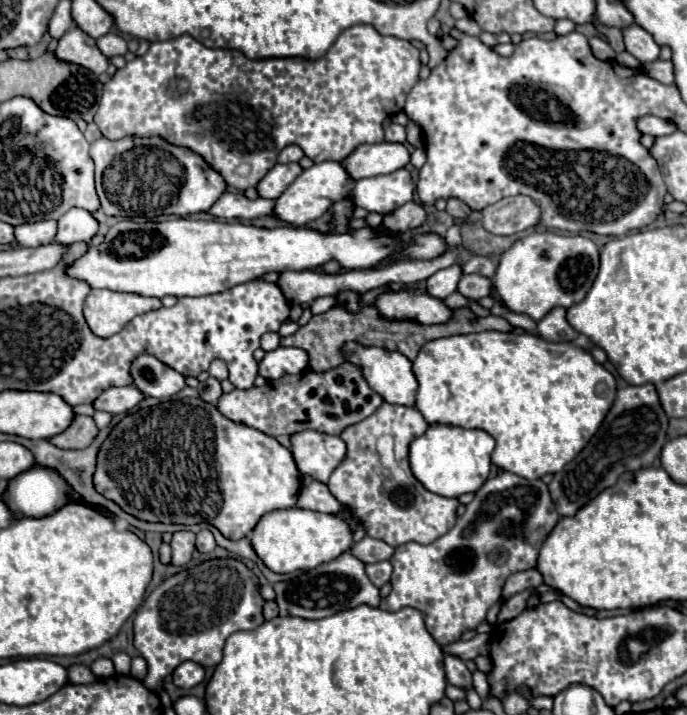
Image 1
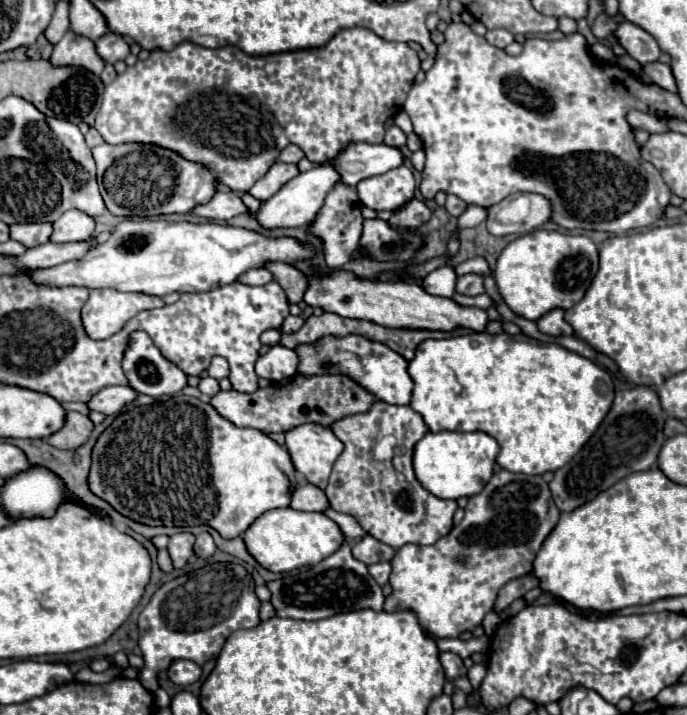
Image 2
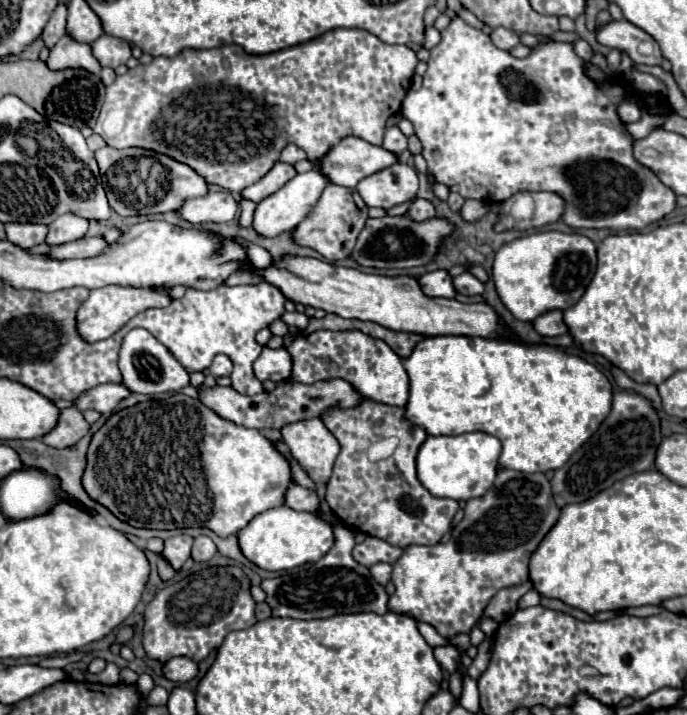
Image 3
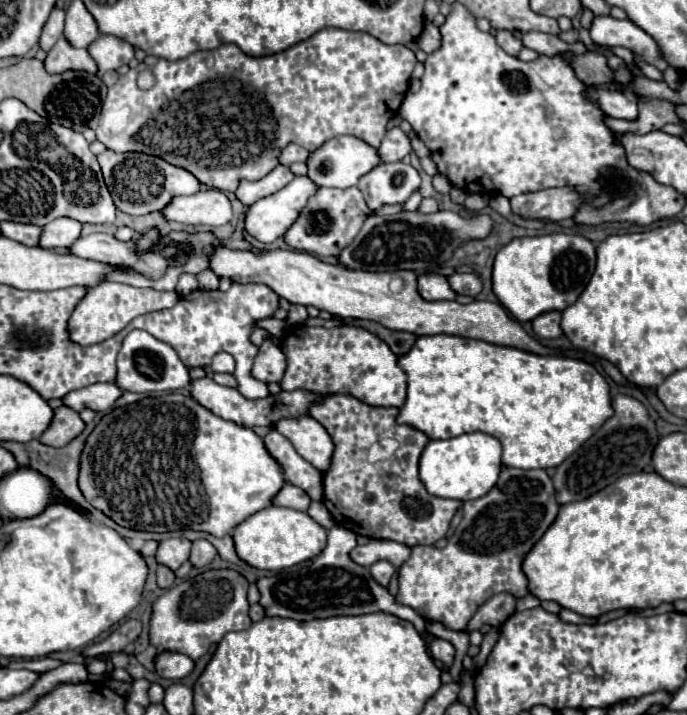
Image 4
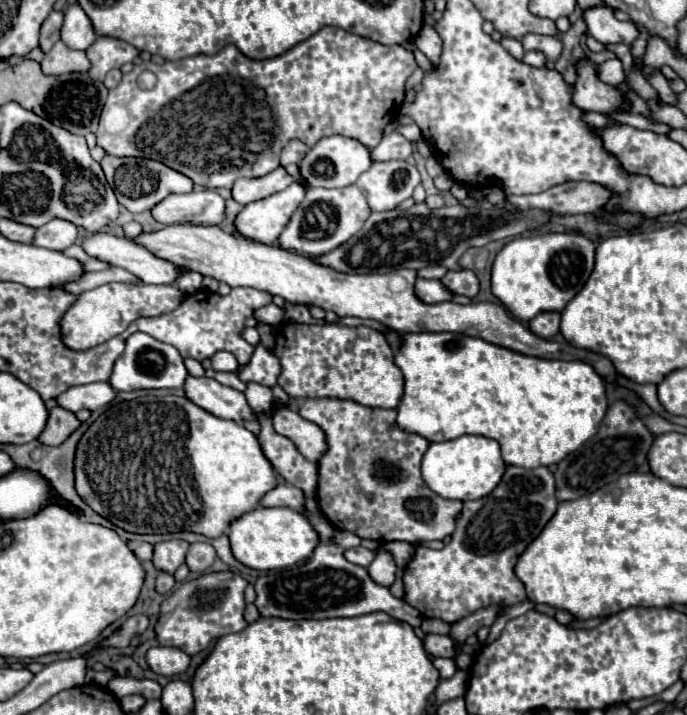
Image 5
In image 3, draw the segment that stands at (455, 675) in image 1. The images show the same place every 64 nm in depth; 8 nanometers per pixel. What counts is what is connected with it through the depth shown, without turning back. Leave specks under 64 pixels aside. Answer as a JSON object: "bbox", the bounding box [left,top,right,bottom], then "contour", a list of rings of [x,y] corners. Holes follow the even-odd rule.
{"bbox":[434,646,460,674],"contour":[[[438,646],[438,648],[434,648],[434,654],[436,654],[436,660],[440,662],[440,666],[448,674],[458,670],[458,666],[460,666],[460,652],[454,646]]]}

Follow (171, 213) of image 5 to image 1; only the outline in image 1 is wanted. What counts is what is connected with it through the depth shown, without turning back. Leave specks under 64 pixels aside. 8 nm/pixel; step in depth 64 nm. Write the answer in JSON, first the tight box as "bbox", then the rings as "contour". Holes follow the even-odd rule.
{"bbox":[210,192,274,220],"contour":[[[224,192],[222,198],[210,208],[210,214],[218,216],[218,218],[244,218],[244,220],[254,220],[254,218],[262,218],[262,216],[272,216],[274,214],[274,200],[264,200],[264,198],[256,198],[256,200],[248,200],[242,192]]]}

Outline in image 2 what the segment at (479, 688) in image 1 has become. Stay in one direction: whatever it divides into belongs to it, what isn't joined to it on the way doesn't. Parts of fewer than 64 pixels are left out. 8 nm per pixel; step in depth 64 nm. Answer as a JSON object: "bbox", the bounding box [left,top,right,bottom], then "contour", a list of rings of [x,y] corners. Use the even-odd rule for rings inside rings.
{"bbox":[467,663,487,689],"contour":[[[475,663],[468,669],[467,678],[473,688],[479,689],[481,682],[486,675],[486,672],[487,666],[480,663]]]}

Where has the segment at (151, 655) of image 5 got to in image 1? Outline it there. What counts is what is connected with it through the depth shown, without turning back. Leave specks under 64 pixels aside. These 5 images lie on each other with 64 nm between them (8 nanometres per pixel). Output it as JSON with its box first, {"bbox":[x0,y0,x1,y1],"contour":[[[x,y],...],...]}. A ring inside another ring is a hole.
{"bbox":[172,662,204,690],"contour":[[[182,662],[174,670],[172,678],[174,678],[174,684],[178,688],[186,688],[188,690],[188,688],[198,686],[204,680],[204,668],[200,664],[196,664],[196,662]]]}

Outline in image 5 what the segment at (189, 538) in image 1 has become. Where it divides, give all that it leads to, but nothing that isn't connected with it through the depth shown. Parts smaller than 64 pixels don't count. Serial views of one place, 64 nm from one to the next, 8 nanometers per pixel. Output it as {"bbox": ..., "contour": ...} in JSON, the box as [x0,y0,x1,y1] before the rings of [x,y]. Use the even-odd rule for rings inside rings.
{"bbox":[154,540,188,574],"contour":[[[168,540],[160,542],[154,546],[154,566],[158,570],[164,570],[168,574],[174,574],[180,564],[184,564],[186,552],[188,552],[188,542],[186,540]]]}

